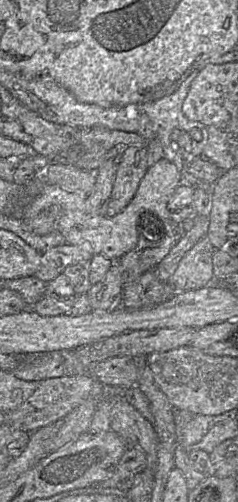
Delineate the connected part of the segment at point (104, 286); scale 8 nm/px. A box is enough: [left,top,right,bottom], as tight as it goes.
[88,261,122,310]

